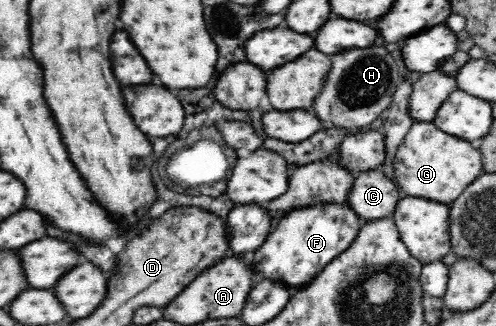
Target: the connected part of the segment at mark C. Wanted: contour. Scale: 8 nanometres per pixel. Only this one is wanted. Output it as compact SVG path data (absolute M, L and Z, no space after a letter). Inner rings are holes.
M376 168L355 174L345 204L369 222L390 217L398 201L396 185Z

